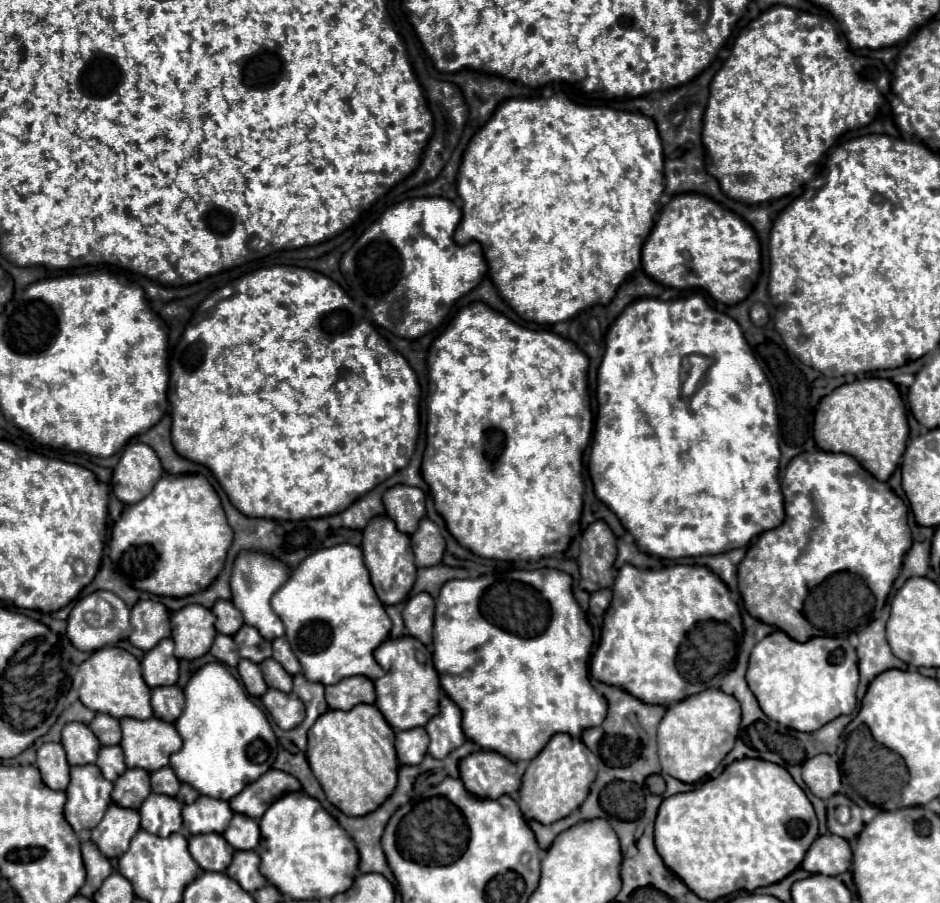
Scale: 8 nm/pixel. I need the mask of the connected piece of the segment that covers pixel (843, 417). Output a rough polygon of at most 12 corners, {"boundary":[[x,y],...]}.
{"boundary":[[840,385],[816,409],[822,451],[888,481],[908,439],[896,385]]}

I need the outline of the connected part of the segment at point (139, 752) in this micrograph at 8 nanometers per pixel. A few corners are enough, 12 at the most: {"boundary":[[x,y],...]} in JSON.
{"boundary":[[126,717],[126,767],[166,767],[182,747],[174,725]]}

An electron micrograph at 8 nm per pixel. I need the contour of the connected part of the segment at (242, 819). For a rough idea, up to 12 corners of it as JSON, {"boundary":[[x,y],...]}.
{"boundary":[[234,815],[222,835],[236,851],[258,847],[258,821]]}

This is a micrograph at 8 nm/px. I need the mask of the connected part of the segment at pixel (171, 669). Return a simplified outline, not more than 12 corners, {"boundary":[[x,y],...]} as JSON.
{"boundary":[[162,639],[142,659],[148,687],[176,685],[174,641]]}

